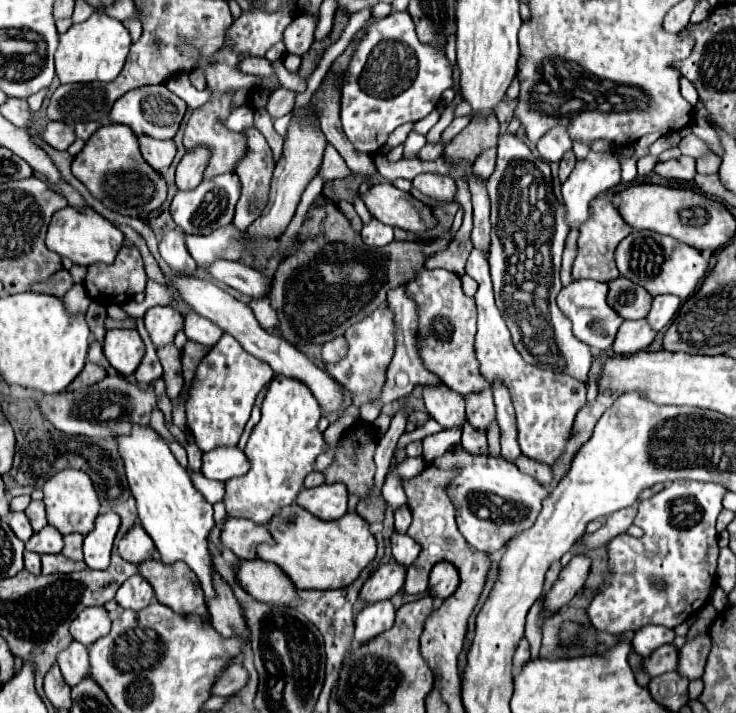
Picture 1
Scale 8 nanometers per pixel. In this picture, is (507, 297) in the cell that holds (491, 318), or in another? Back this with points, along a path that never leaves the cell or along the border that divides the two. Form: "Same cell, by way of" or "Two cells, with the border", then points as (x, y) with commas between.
Two cells, with the border (488, 251), (494, 299), (511, 333), (515, 348), (517, 348), (519, 354), (529, 364), (551, 371)

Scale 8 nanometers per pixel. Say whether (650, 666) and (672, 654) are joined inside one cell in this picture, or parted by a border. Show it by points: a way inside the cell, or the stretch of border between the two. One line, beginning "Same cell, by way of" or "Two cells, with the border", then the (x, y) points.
Same cell, by way of (672, 656)

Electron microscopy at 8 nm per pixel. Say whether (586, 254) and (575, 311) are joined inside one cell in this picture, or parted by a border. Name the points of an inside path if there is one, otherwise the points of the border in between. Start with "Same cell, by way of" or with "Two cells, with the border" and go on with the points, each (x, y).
Two cells, with the border (574, 281), (582, 279), (593, 279), (597, 280), (597, 282), (607, 283)

